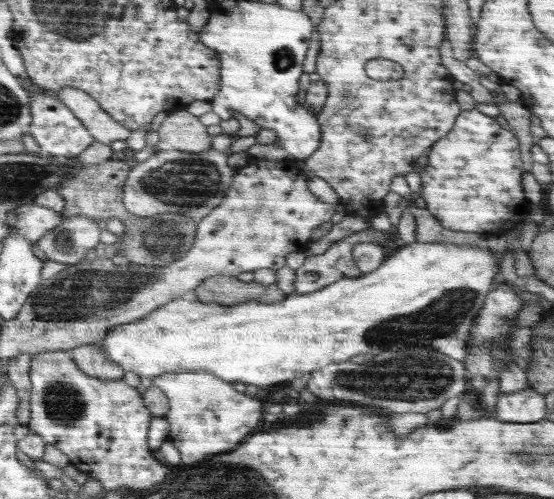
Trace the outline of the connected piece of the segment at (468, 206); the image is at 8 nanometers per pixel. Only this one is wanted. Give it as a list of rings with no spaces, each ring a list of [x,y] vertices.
[[[473,108],[471,110],[460,111],[459,116],[457,116],[453,128],[440,138],[435,144],[431,145],[431,152],[427,156],[427,166],[421,172],[415,172],[421,176],[421,197],[425,198],[425,204],[427,204],[427,210],[433,215],[433,217],[440,223],[442,228],[458,231],[463,233],[491,233],[495,236],[504,236],[507,232],[513,231],[515,227],[524,222],[529,218],[531,212],[531,202],[527,200],[523,192],[522,185],[522,170],[523,160],[521,160],[520,155],[520,144],[518,142],[517,136],[515,136],[512,130],[504,129],[495,120],[495,117],[487,116],[487,114],[481,114],[479,110]]]

